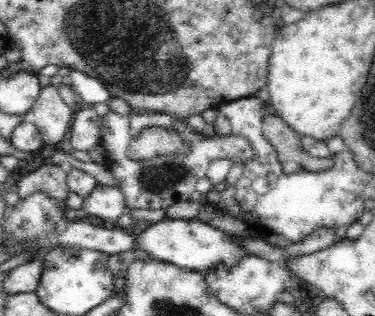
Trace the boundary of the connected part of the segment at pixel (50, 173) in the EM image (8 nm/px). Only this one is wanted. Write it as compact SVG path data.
M47 162L42 167L34 171L25 172L23 170L18 172L18 180L16 183L17 194L19 201L24 201L27 197L30 197L32 193L42 193L44 197L59 201L61 209L71 209L68 205L69 185L67 184L67 168L65 166L59 166L51 162Z

